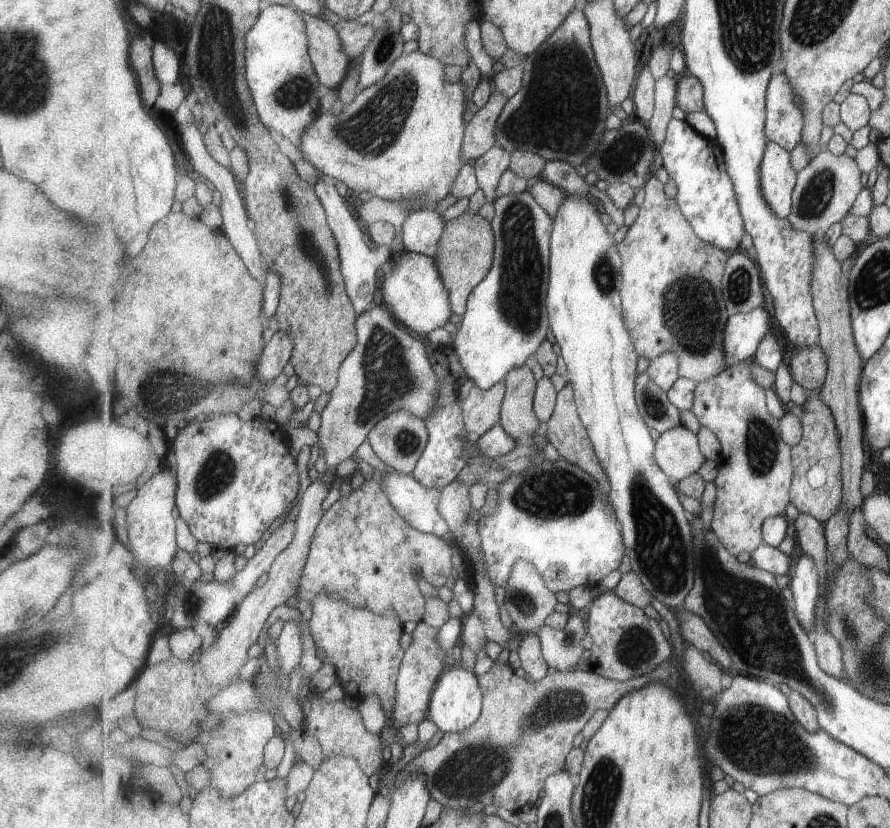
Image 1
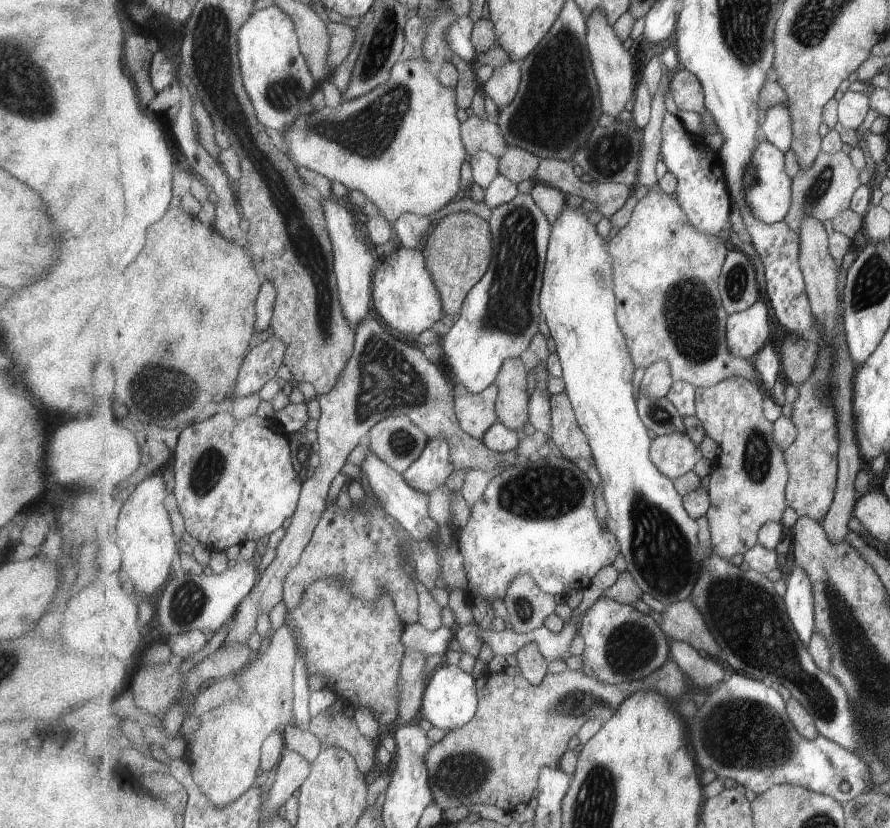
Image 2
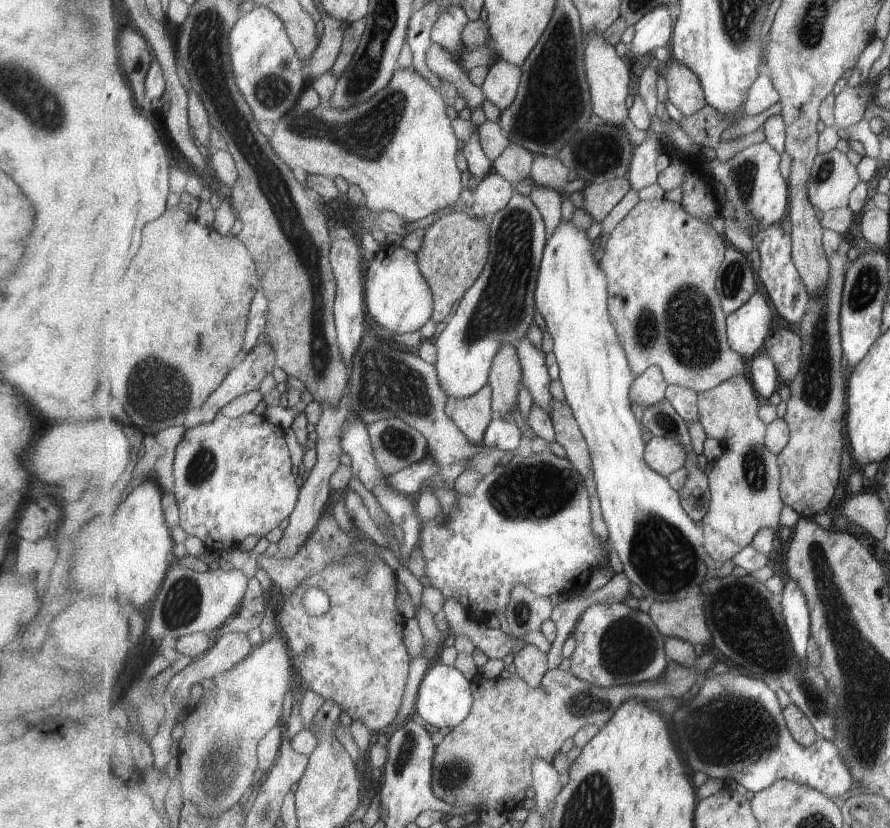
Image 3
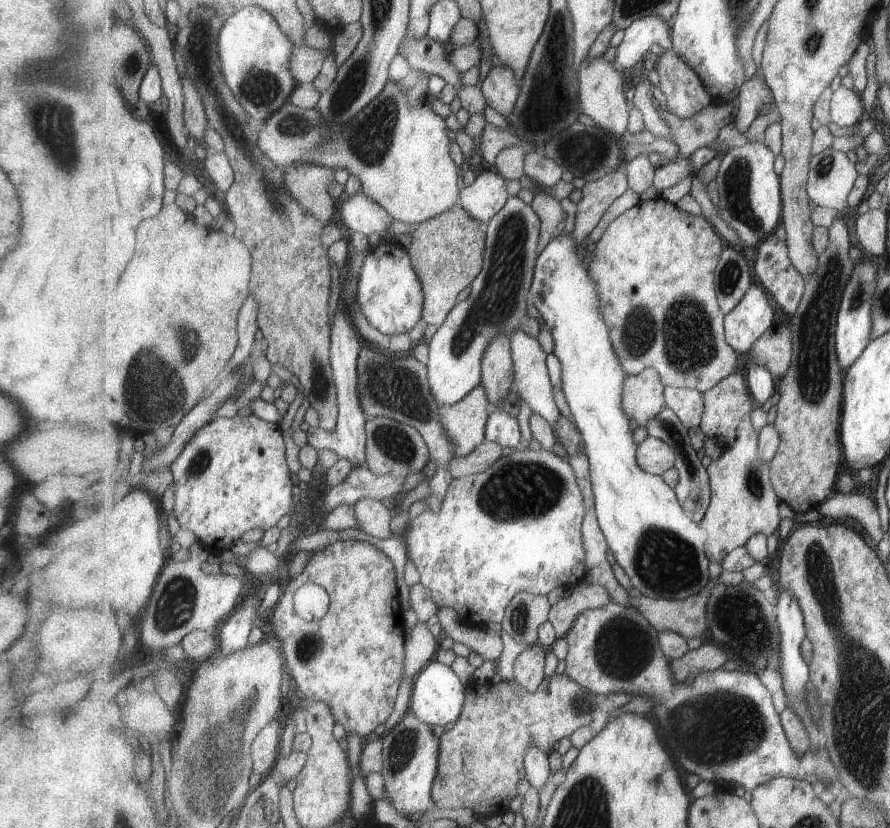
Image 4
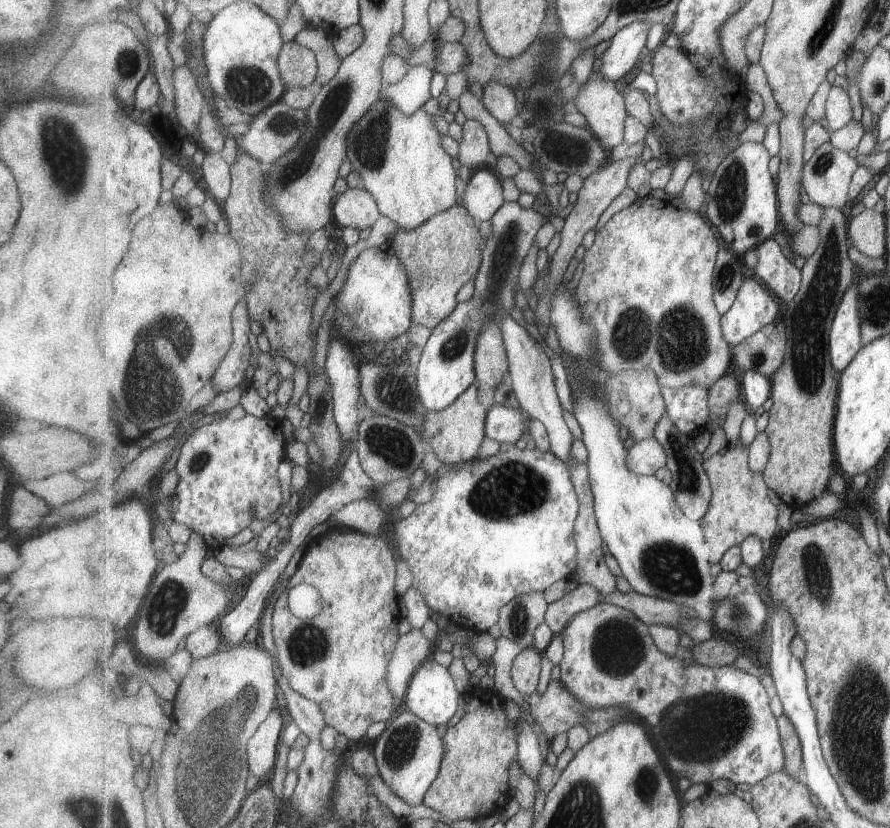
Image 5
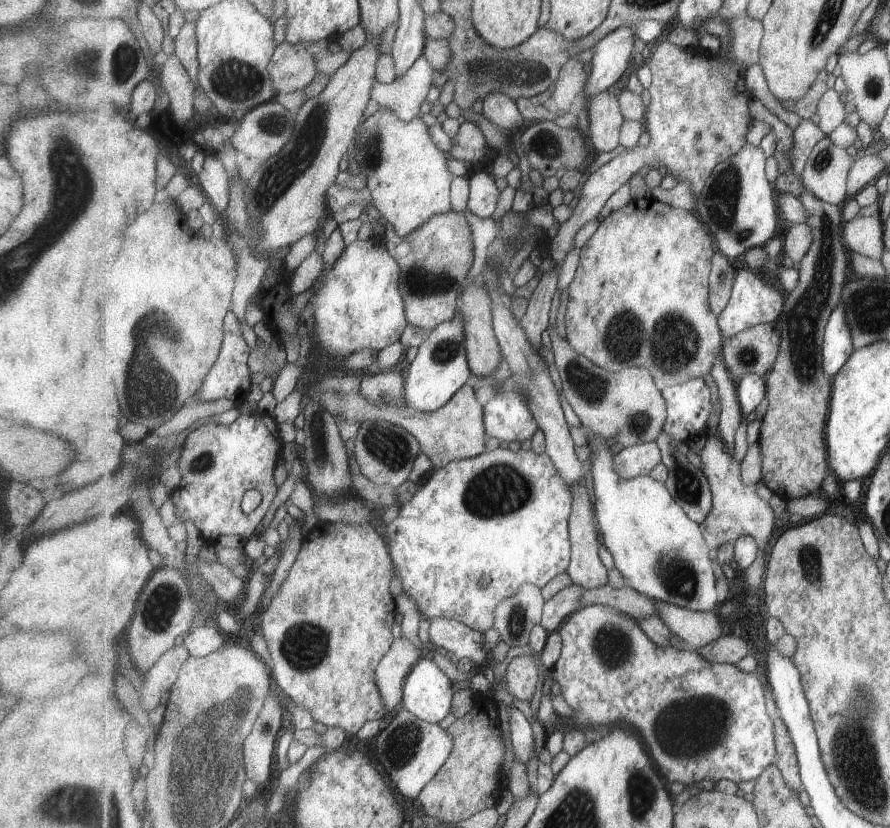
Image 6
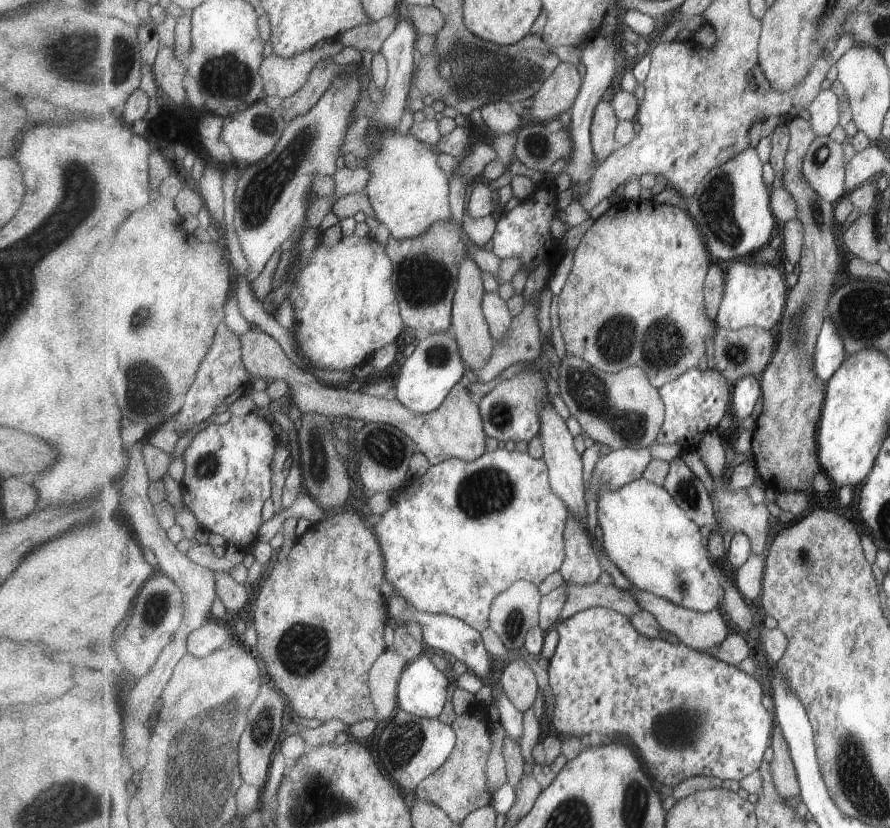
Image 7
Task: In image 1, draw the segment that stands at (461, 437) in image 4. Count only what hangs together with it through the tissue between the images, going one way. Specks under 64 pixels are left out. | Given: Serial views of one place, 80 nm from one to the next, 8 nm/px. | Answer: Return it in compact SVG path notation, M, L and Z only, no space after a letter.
M469 379L460 390L466 429L474 438L480 438L500 423L502 402L506 395L505 380L493 388L483 390Z

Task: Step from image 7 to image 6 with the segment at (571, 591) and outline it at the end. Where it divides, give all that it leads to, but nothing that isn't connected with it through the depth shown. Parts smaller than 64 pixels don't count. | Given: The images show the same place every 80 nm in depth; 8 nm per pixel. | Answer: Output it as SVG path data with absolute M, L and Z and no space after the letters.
M610 585L598 589L588 589L582 596L579 609L587 605L612 606L625 611L639 622L659 615L656 599L627 585L620 589L615 589Z

